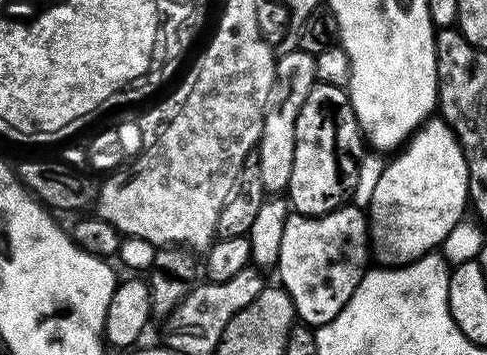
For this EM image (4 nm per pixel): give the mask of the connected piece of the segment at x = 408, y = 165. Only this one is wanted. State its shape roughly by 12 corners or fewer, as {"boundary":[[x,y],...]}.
{"boundary":[[444,119],[380,173],[369,247],[432,254],[464,218],[471,174]]}

